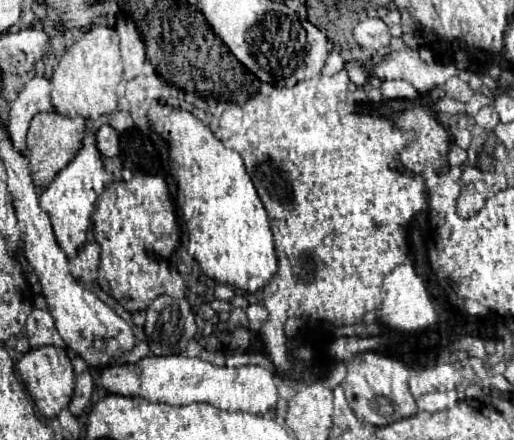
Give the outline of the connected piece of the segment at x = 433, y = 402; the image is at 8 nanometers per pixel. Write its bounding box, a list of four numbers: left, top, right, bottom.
[414,390,470,414]

